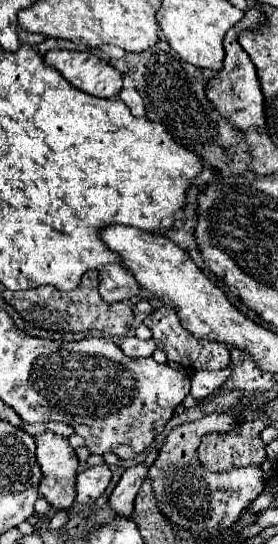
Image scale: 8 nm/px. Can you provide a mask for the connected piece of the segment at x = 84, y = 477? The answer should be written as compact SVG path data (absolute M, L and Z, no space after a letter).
M106 464L86 468L78 474L78 484L76 484L76 502L80 504L92 504L110 484L110 468Z

